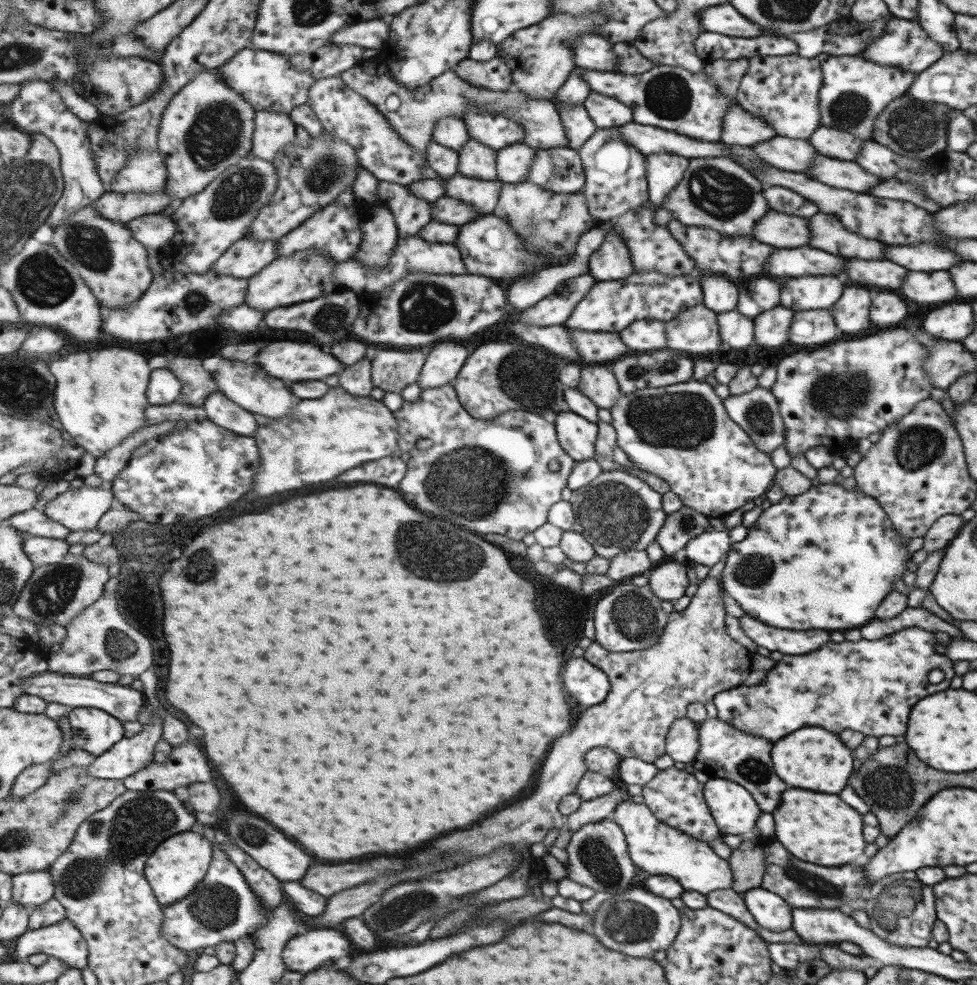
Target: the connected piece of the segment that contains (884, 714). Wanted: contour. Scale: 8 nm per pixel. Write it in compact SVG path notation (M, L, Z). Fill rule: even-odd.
M910 626L885 638L857 640L853 642L853 646L851 642L845 642L845 640L839 644L827 642L825 646L809 654L783 656L759 683L751 686L741 685L719 692L712 701L717 711L716 717L741 732L771 740L771 742L803 726L821 726L833 734L839 734L841 730L853 730L875 738L901 736L905 732L905 722L909 716L907 712L911 710L911 706L921 696L929 696L945 690L949 686L949 680L953 678L951 662L945 656L939 656L933 652L934 644L933 633ZM935 668L945 674L945 682L939 682L939 684L927 682L927 673Z

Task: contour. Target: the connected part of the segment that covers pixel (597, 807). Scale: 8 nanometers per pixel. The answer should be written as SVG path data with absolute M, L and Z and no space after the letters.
M616 788L611 794L600 796L592 801L584 801L577 812L568 815L567 830L577 832L586 824L596 823L613 816L615 809L623 801L619 798L620 789Z

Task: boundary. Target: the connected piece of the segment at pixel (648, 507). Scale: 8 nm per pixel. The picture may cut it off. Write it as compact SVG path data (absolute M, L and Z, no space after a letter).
M615 469L603 471L591 484L575 491L575 501L572 502L575 510L575 526L570 531L583 533L586 539L597 549L597 554L604 554L609 558L615 558L622 551L646 550L656 541L668 519L668 513L664 509L664 494L653 490L645 480Z

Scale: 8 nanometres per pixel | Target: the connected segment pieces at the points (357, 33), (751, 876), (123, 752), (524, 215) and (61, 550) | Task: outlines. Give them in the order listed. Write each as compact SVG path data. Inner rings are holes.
M390 20L362 21L353 26L347 26L334 34L333 44L356 44L361 48L381 48L381 44L388 42L391 30Z
M758 837L744 838L737 848L731 850L727 859L732 872L730 888L738 894L757 888L761 884L765 870L764 852L757 839Z
M146 710L143 722L144 729L139 734L125 736L112 750L98 756L96 762L88 768L88 771L93 776L102 779L123 781L153 764L156 760L156 748L164 738L164 724L159 720L159 716L155 712L151 714L151 710Z
M529 180L505 183L494 214L513 222L513 229L525 238L528 250L556 256L560 262L576 252L581 236L596 227L598 222L590 212L583 192L559 194L545 190Z
M32 536L25 540L24 549L33 561L35 569L49 564L60 563L69 554L70 544L66 539Z

